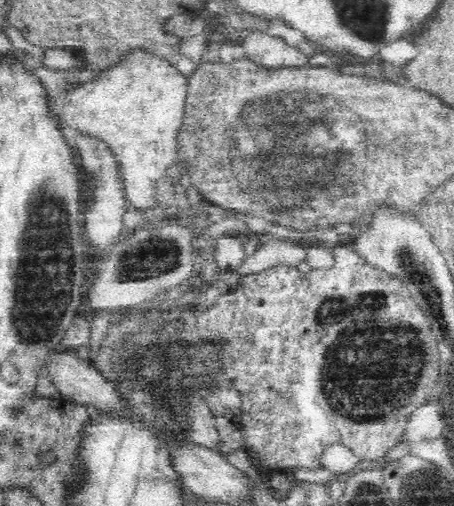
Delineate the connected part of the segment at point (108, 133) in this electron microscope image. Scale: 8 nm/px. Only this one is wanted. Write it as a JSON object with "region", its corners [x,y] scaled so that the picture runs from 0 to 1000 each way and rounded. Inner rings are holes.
{"region":[[[313,93],[286,97],[264,119],[229,134],[229,140],[216,140],[203,158],[150,184],[141,209],[130,211],[115,202],[117,225],[130,233],[132,251],[181,255],[229,277],[256,304],[284,409],[302,419],[341,415],[348,407],[337,364],[357,352],[372,354],[377,334],[385,328],[385,306],[392,300],[388,269],[405,233],[414,158],[392,138],[390,126],[374,125],[361,109]]]}

